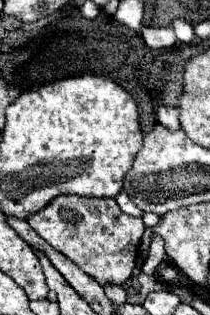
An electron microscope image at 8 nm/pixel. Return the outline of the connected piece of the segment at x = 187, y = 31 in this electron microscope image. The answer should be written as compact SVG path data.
M176 19L172 21L171 27L174 28L176 38L180 42L190 42L194 38L194 30L192 24L182 20Z

